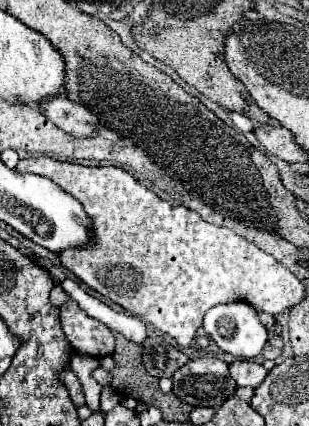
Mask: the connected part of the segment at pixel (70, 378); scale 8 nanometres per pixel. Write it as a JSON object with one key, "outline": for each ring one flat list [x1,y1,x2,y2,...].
{"outline":[[67,368,67,370,61,374,61,380,63,380,63,384,65,384,65,388,67,388,73,404,75,404,77,408,83,406,83,404,85,404,85,396,83,396,83,390,81,390,81,384,79,384,77,376]]}

